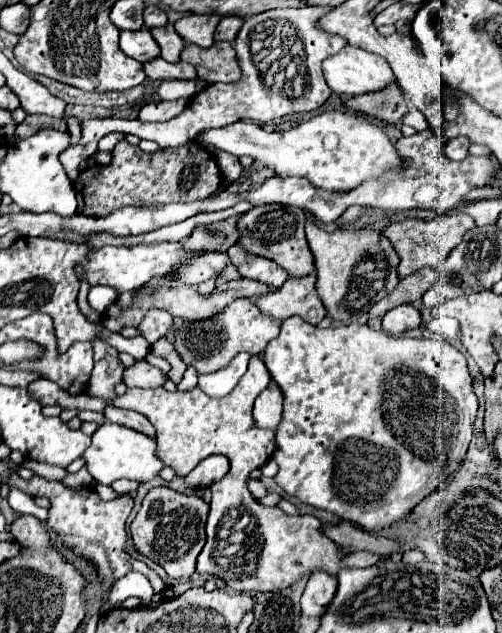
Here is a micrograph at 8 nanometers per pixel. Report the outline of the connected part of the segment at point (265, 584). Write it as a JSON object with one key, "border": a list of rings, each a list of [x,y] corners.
{"border":[[[253,356],[239,384],[223,398],[209,398],[199,388],[193,388],[189,392],[167,392],[163,388],[131,388],[123,396],[105,400],[87,394],[71,396],[49,380],[31,382],[29,392],[43,406],[59,404],[61,408],[95,412],[103,412],[107,406],[115,406],[143,414],[157,430],[157,458],[165,466],[173,468],[175,476],[185,477],[203,458],[211,454],[227,456],[231,468],[225,478],[215,484],[213,504],[207,520],[207,544],[199,554],[197,570],[217,576],[235,592],[281,590],[297,582],[307,572],[327,570],[335,576],[341,566],[369,568],[377,564],[381,556],[373,552],[355,552],[341,558],[337,544],[323,534],[323,526],[315,516],[287,516],[277,506],[261,506],[249,494],[245,486],[249,472],[265,464],[275,450],[275,430],[257,428],[251,416],[257,394],[263,392],[269,382],[269,370],[259,360],[259,356]]]}

